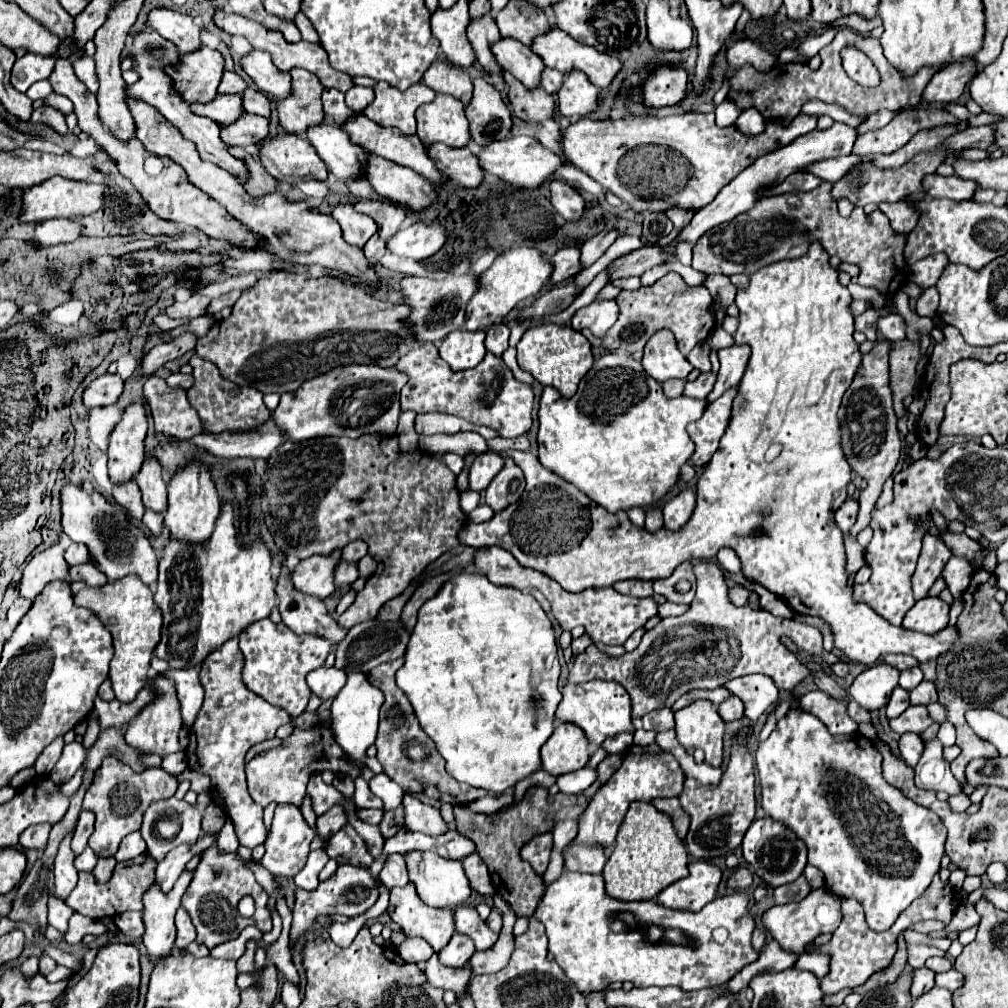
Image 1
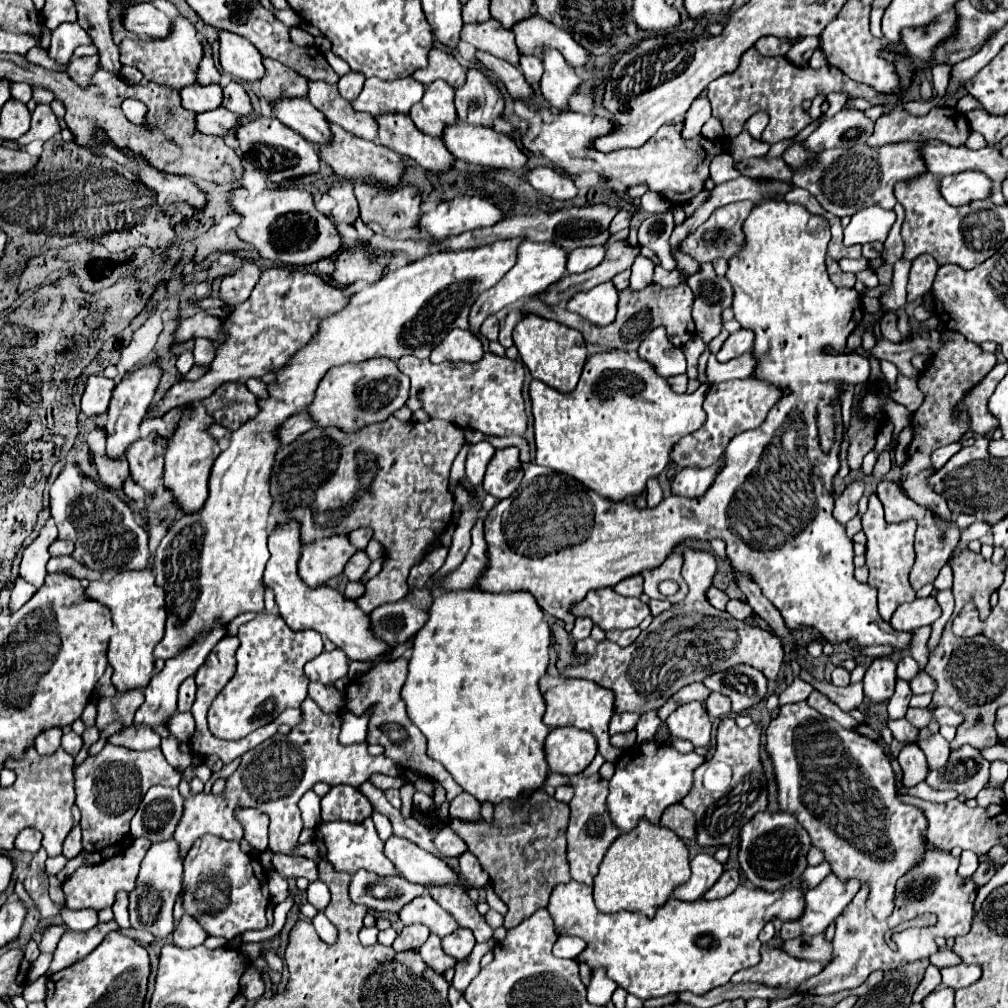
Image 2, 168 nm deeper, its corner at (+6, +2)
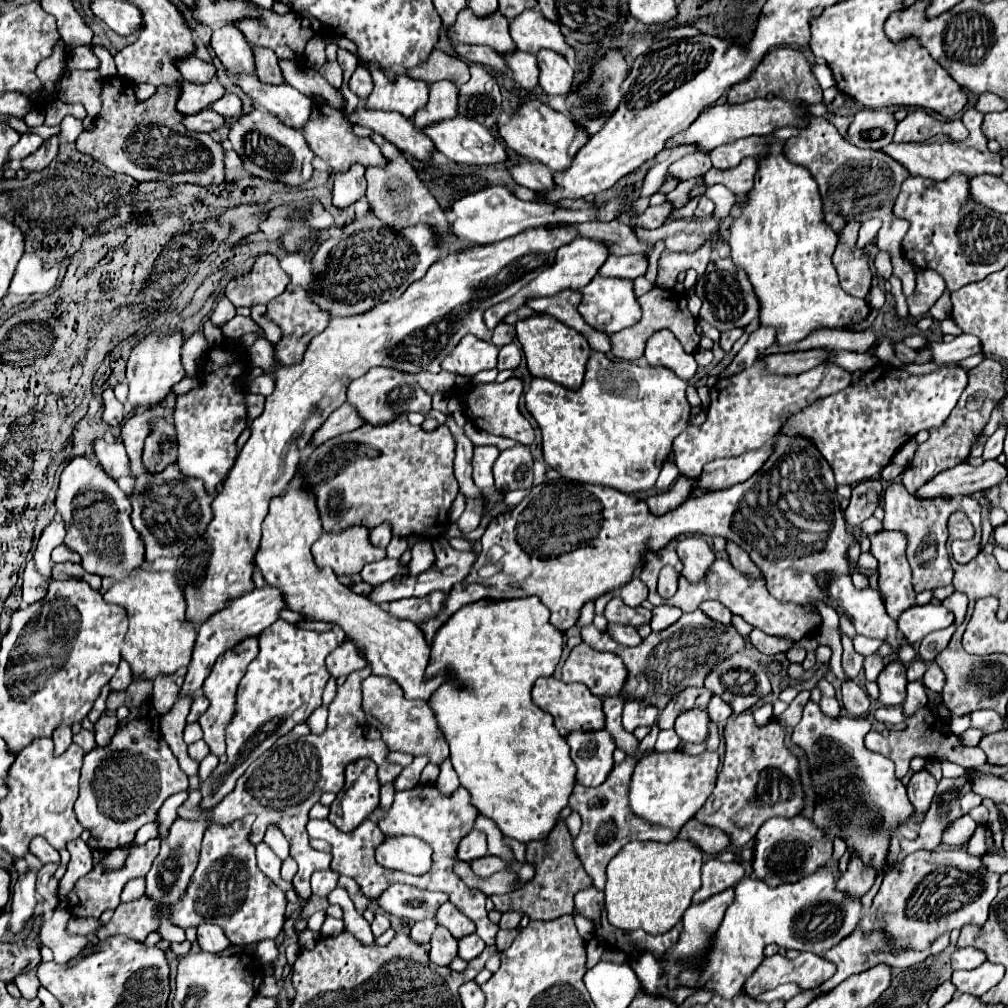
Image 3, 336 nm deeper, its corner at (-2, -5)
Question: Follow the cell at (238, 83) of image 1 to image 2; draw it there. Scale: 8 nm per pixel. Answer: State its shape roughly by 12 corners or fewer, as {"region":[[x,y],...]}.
{"region":[[202,58],[196,68],[198,84],[218,84],[220,72],[212,58]]}

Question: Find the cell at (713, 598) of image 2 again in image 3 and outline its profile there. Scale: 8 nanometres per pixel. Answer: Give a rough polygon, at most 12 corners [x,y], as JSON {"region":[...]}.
{"region":[[704,601],[700,605],[710,619],[728,625],[730,613],[722,603]]}

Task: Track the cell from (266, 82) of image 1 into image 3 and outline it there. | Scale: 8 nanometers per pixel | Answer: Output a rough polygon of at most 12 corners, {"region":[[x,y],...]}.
{"region":[[224,25],[210,45],[228,71],[256,71],[252,47],[238,27]]}

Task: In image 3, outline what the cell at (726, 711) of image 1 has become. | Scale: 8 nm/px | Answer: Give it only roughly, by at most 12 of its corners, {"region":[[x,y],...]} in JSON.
{"region":[[712,697],[708,713],[712,723],[724,723],[732,709],[720,697]]}

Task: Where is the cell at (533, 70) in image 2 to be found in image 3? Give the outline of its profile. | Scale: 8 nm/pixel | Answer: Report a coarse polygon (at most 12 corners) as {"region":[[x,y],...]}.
{"region":[[532,53],[504,57],[522,89],[538,85],[538,63]]}

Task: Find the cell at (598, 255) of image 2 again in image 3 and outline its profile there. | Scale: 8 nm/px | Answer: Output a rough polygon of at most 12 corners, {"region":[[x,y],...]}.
{"region":[[610,255],[600,277],[636,279],[646,273],[646,255]]}

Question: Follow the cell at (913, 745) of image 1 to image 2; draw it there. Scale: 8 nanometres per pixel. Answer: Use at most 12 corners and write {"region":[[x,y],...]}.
{"region":[[916,744],[902,748],[902,784],[912,788],[926,780],[928,764]]}

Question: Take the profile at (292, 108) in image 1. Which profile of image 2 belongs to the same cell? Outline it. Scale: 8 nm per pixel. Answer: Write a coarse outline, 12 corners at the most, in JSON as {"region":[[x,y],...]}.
{"region":[[272,60],[264,62],[262,96],[306,96],[308,78]]}

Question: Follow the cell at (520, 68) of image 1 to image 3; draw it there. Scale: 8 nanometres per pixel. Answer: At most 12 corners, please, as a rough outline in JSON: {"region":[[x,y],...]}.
{"region":[[460,13],[448,27],[458,43],[488,45],[500,55],[516,51],[508,19]]}

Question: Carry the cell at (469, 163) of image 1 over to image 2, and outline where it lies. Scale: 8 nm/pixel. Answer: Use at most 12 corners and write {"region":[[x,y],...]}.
{"region":[[382,114],[380,144],[444,172],[454,156],[408,114]]}

